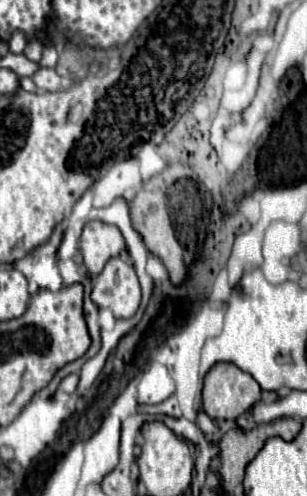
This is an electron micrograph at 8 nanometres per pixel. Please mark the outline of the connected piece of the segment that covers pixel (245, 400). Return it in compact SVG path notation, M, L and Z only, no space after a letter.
M215 363L203 385L203 411L215 419L237 419L259 401L257 381L233 363Z

